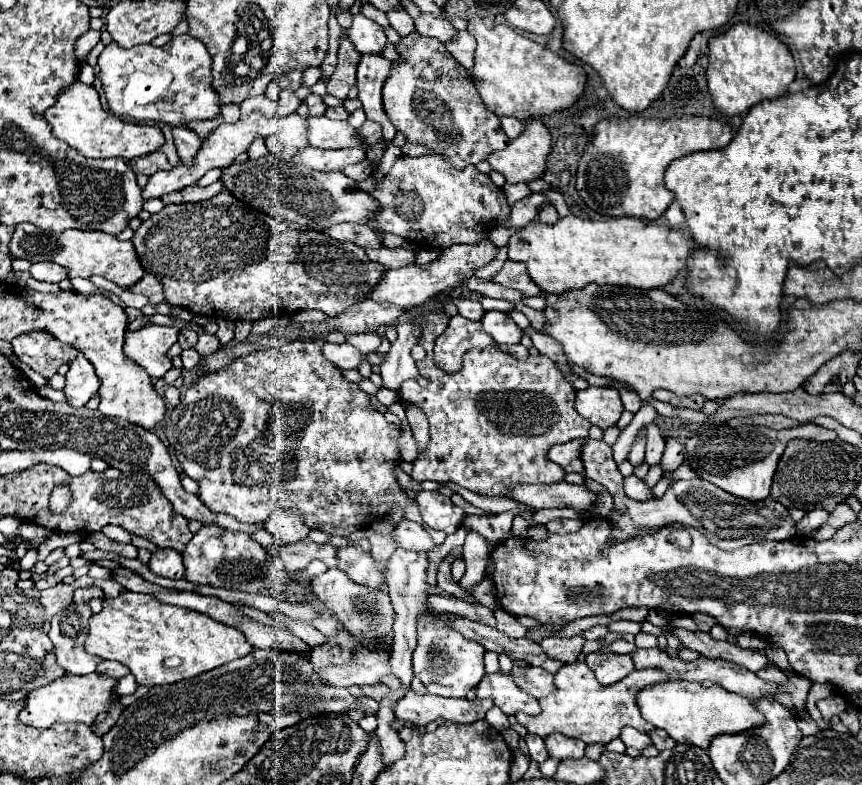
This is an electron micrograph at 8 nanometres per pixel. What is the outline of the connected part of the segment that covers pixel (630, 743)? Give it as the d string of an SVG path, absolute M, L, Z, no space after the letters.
M624 727L622 733L620 733L620 739L624 741L626 747L634 747L638 751L642 751L644 747L648 747L652 743L650 737L648 737L648 733L642 733L642 731L634 729L634 727Z

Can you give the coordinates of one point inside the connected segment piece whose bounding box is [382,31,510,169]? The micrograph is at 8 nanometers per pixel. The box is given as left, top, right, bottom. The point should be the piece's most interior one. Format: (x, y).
(428, 95)

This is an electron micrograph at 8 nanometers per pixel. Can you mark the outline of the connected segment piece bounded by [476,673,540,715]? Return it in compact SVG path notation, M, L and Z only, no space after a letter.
M494 673L484 675L482 683L476 687L476 695L490 697L496 707L500 707L506 715L512 715L516 711L526 711L528 715L536 715L540 711L538 701L530 695L526 695L512 679L512 675L506 673Z

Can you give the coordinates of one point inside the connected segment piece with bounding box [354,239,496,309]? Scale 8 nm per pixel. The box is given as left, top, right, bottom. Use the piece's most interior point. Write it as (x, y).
(408, 287)

